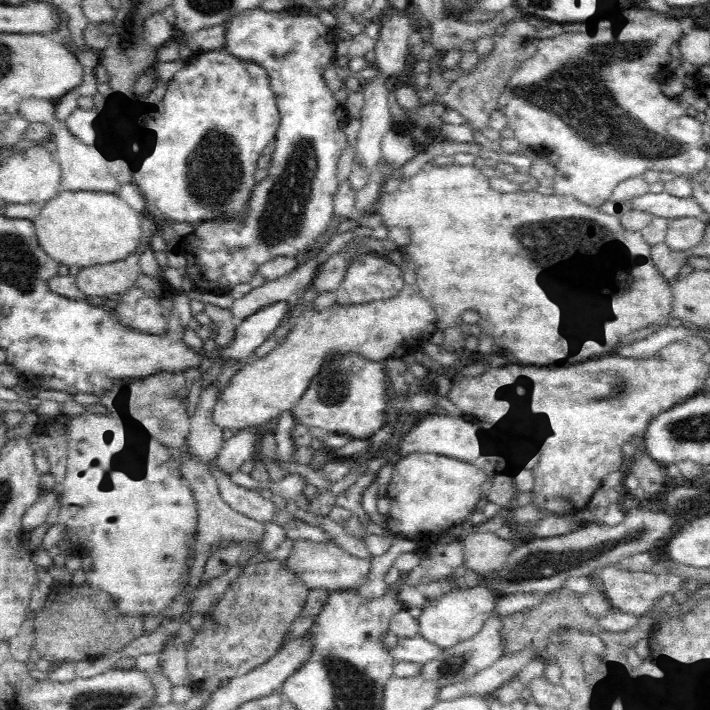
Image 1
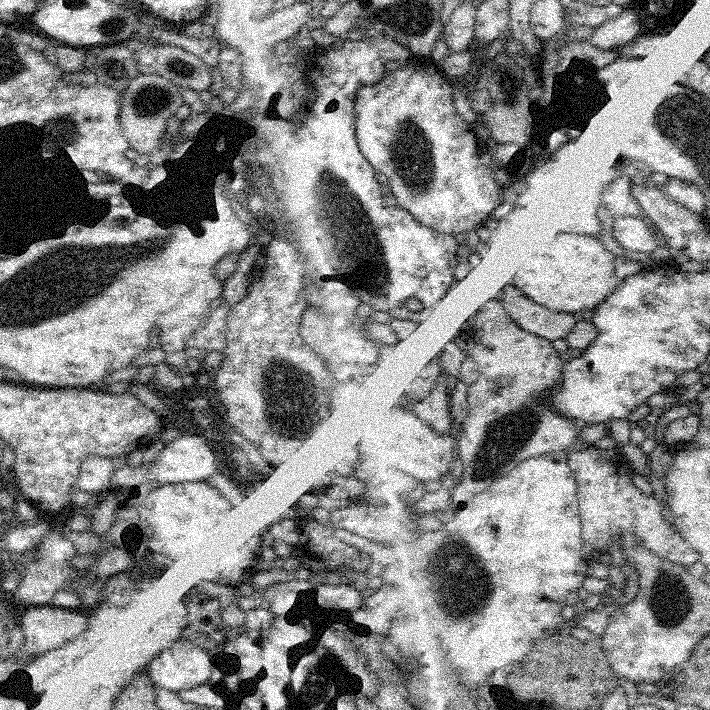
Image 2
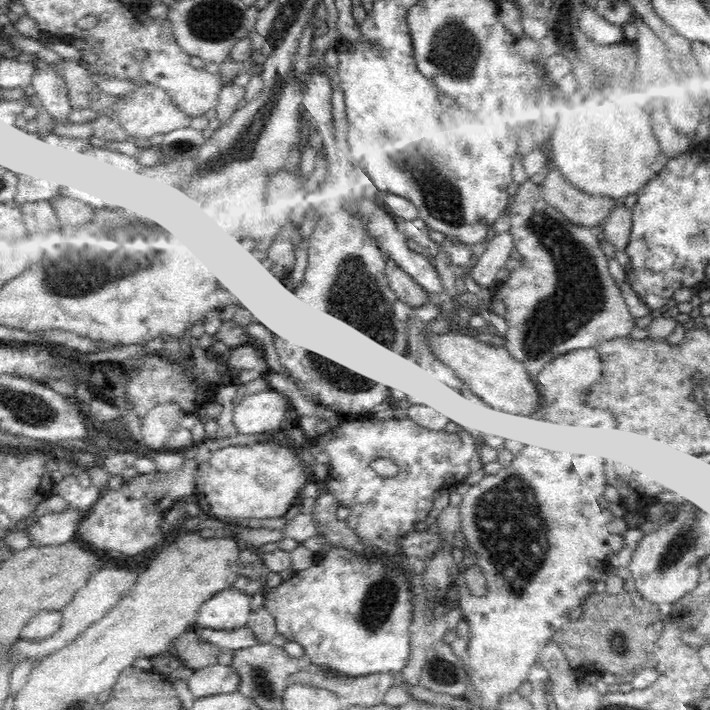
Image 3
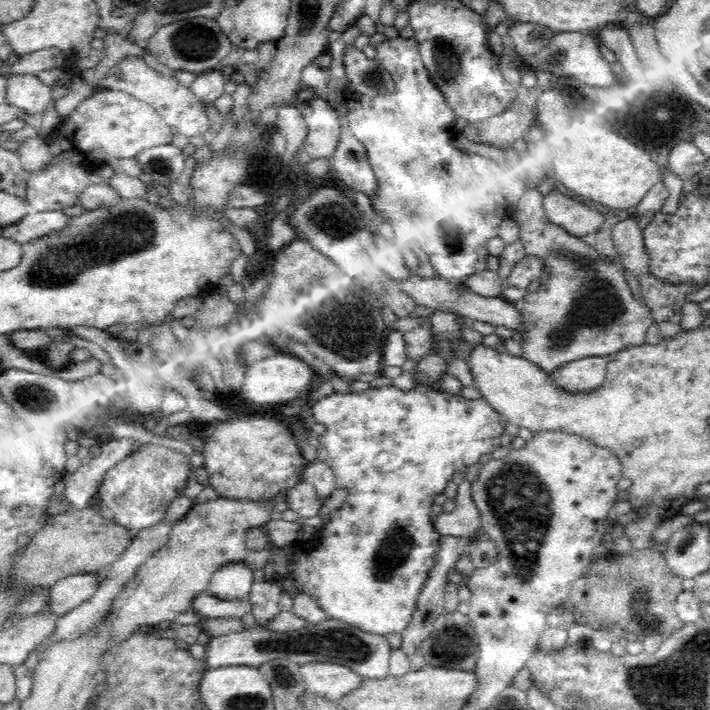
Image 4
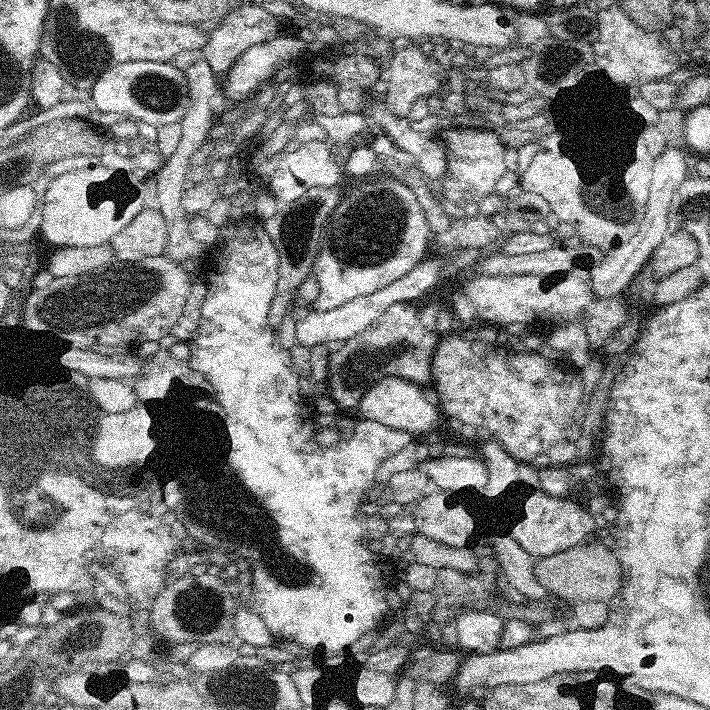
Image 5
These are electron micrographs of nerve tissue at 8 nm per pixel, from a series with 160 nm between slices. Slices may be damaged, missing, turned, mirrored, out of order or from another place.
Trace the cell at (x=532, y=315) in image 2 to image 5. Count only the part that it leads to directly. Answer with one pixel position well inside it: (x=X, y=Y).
(x=147, y=234)

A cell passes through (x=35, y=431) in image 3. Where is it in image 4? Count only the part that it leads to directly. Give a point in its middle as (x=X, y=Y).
(x=40, y=399)

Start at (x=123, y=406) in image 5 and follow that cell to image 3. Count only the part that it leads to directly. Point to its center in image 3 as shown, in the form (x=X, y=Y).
(x=541, y=534)

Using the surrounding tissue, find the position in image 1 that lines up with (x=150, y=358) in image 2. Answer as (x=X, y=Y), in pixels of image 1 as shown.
(x=476, y=332)

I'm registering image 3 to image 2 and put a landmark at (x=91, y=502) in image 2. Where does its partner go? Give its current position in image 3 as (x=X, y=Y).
(x=157, y=463)

